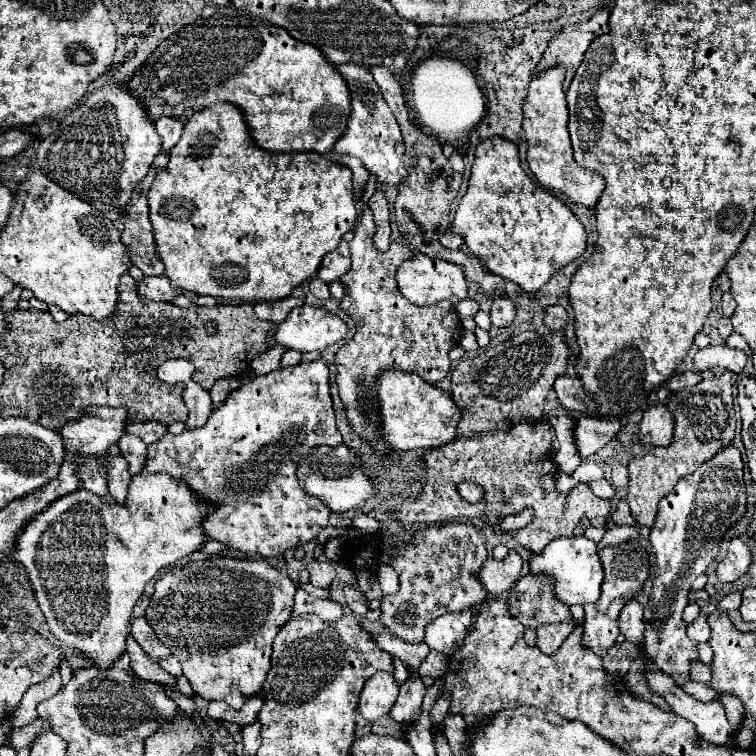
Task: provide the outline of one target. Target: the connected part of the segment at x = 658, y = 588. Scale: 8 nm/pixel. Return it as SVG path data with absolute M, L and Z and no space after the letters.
M735 445L725 447L725 451L719 451L719 455L715 455L705 465L701 465L699 471L681 479L675 485L673 493L665 495L665 499L661 499L661 503L659 503L655 525L651 527L651 545L653 545L653 553L657 559L657 575L653 581L653 597L651 597L649 605L645 607L643 647L645 647L645 655L649 659L653 659L661 671L669 673L677 681L677 685L683 685L689 679L689 663L699 659L697 649L695 649L697 643L693 643L687 637L687 633L685 633L687 623L683 621L683 609L689 603L687 595L689 595L691 583L699 575L703 575L703 571L707 569L711 559L715 559L715 555L719 553L719 543L721 543L725 531L731 525L735 525L743 515L745 515L743 459L741 459L741 451Z

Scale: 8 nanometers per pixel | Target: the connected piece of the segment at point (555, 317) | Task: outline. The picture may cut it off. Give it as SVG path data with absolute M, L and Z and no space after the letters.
M561 305L545 309L545 323L551 327L551 331L563 329L565 323L567 323L567 319L569 319L569 315L567 315L567 311Z

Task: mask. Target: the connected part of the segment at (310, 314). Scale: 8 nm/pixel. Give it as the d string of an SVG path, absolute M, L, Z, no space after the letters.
M295 307L283 323L279 323L273 341L299 353L323 351L327 345L341 341L347 325L323 307Z

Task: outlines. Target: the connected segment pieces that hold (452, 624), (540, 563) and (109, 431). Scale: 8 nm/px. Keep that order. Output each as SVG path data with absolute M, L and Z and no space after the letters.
M471 611L447 613L437 617L425 629L425 643L443 655L457 653L471 627L471 619L473 619Z
M561 537L551 541L539 555L529 559L531 573L553 575L557 599L567 605L587 605L595 603L601 595L601 561L597 557L597 543L587 537Z
M89 407L81 419L61 429L65 451L81 451L89 455L105 455L115 445L129 423L129 411L125 407Z

